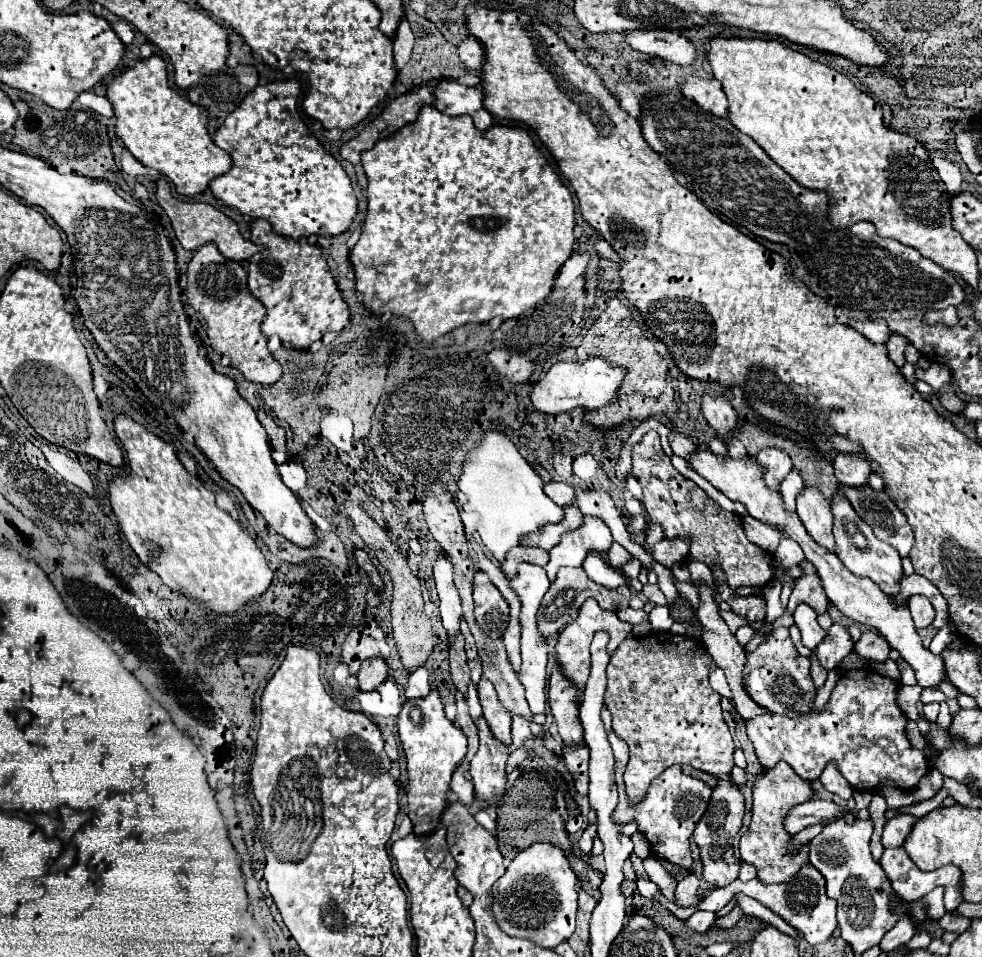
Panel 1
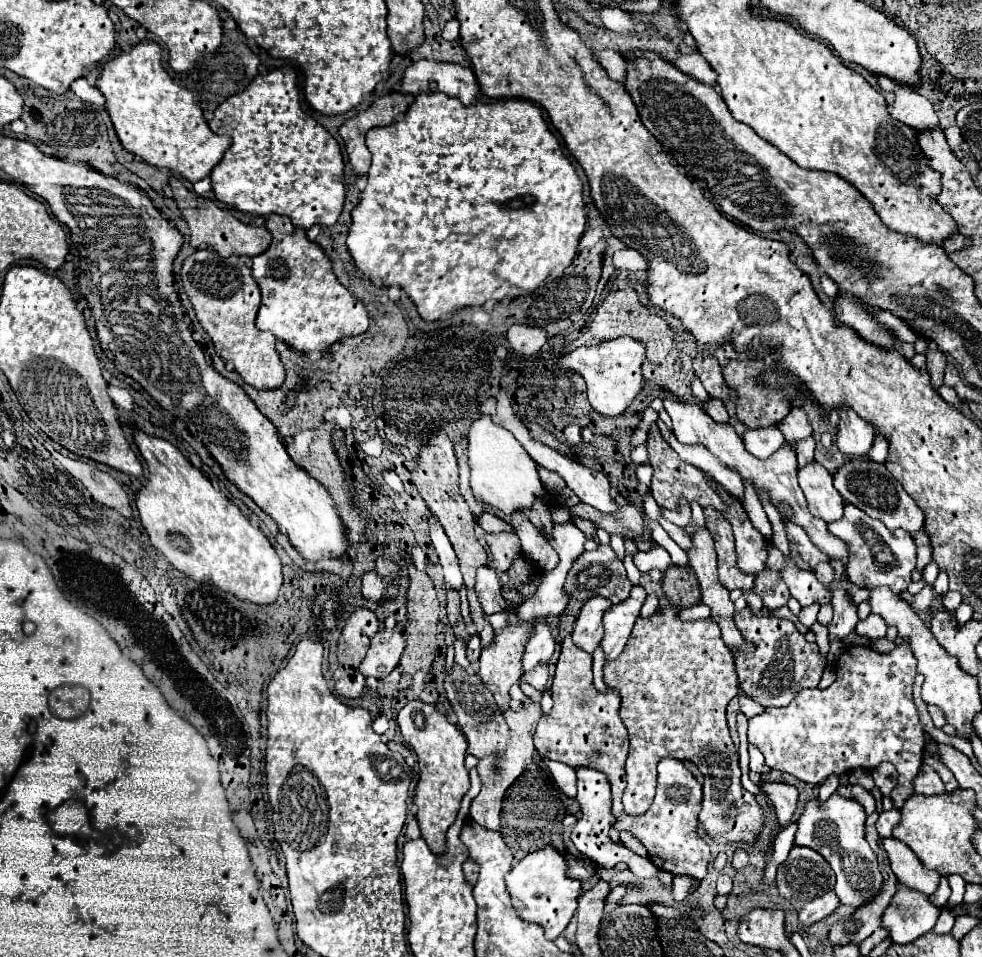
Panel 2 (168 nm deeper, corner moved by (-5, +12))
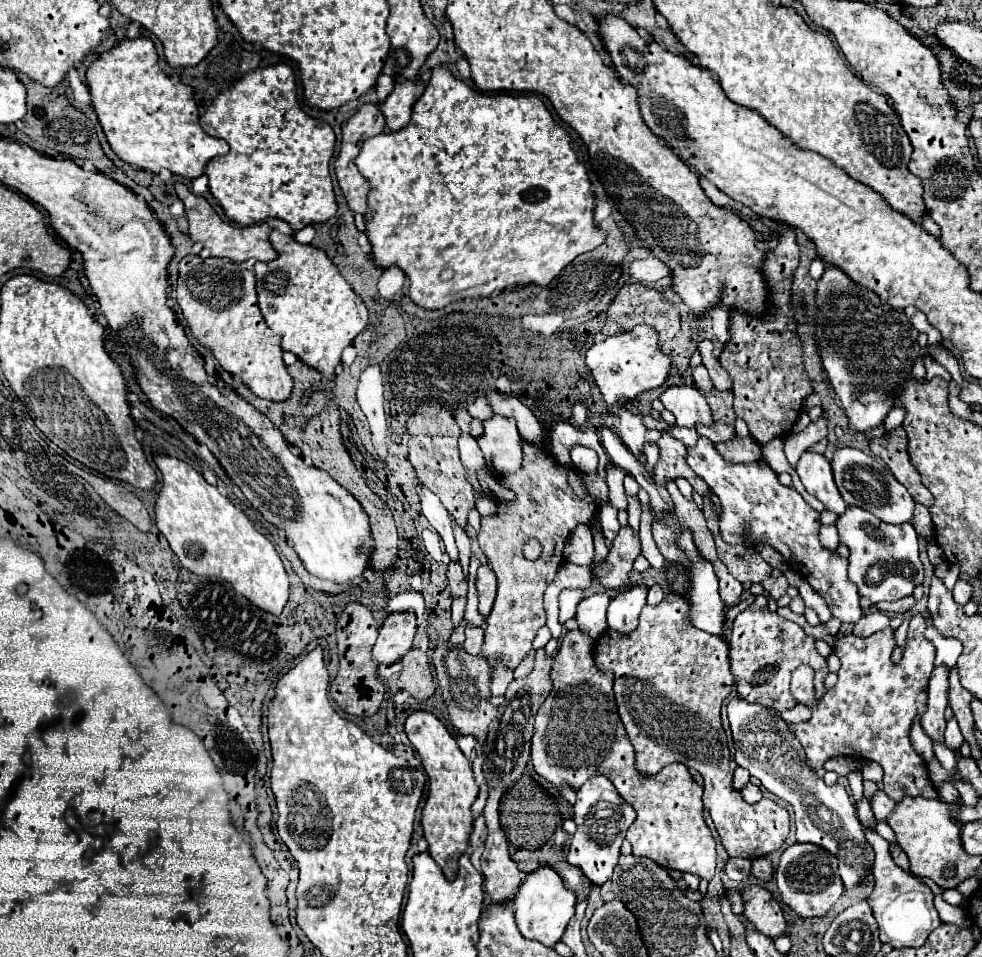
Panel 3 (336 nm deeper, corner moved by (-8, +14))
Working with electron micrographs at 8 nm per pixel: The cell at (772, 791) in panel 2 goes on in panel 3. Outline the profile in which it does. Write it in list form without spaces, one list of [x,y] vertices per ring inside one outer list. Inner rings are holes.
[[[748,782],[744,788],[740,788],[742,792],[742,798],[748,802],[748,804],[756,804],[760,798],[762,798],[762,792],[758,786],[754,786],[752,782]]]

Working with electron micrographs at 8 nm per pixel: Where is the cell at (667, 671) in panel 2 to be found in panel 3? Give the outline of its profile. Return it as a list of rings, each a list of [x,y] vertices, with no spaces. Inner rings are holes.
[[[666,594],[658,606],[644,606],[640,624],[634,632],[618,634],[616,630],[608,628],[606,634],[594,642],[594,662],[596,666],[610,668],[614,674],[618,714],[636,750],[638,770],[646,776],[652,776],[672,762],[682,762],[688,768],[698,770],[704,778],[704,806],[710,812],[726,852],[730,856],[742,856],[750,860],[776,852],[790,832],[788,812],[768,798],[762,798],[758,804],[746,804],[740,792],[732,790],[730,748],[720,722],[722,702],[736,688],[728,666],[728,642],[722,636],[696,630],[688,620],[688,602],[678,594]]]

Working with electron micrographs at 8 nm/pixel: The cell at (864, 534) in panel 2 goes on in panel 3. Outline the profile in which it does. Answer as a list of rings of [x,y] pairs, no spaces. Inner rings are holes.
[[[848,506],[848,510],[838,518],[836,526],[840,532],[840,542],[844,542],[850,548],[848,576],[858,586],[860,596],[866,596],[870,602],[884,602],[884,600],[892,602],[892,600],[900,600],[904,596],[910,596],[914,592],[914,588],[922,582],[924,568],[918,558],[918,534],[912,524],[898,524],[898,526],[886,524],[880,518],[872,516],[870,512],[860,510],[858,506]],[[868,572],[880,572],[880,574],[878,574],[878,578],[866,578]]]

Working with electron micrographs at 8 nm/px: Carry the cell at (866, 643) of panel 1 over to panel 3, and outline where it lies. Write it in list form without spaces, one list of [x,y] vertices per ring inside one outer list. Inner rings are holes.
[[[870,612],[870,614],[862,614],[862,618],[854,624],[854,636],[872,636],[878,630],[888,628],[888,616],[884,612]]]

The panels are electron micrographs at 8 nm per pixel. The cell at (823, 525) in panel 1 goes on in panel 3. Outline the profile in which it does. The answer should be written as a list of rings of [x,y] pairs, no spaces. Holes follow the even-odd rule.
[[[814,452],[802,454],[796,464],[796,472],[798,472],[804,488],[812,496],[816,496],[820,502],[824,502],[824,506],[828,510],[836,512],[838,516],[844,514],[844,510],[848,506],[842,500],[842,496],[834,484],[830,462],[822,454],[814,454]]]

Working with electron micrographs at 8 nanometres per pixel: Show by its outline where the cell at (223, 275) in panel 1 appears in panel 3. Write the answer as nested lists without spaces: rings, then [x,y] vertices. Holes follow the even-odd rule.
[[[190,254],[180,262],[176,302],[182,308],[194,338],[214,354],[228,374],[240,376],[258,398],[272,402],[284,402],[290,398],[294,382],[282,362],[282,338],[268,332],[260,314],[254,272],[232,264],[230,260],[200,258]]]

